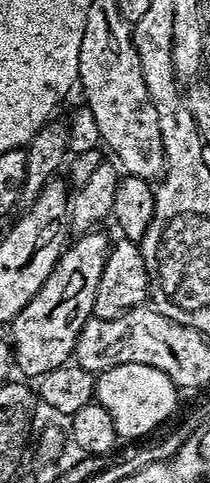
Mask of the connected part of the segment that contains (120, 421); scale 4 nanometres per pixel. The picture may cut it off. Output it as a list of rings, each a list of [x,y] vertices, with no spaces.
[[[123,364],[108,368],[96,376],[95,403],[101,404],[113,419],[117,437],[136,442],[139,436],[152,432],[176,408],[176,384],[154,366]]]

